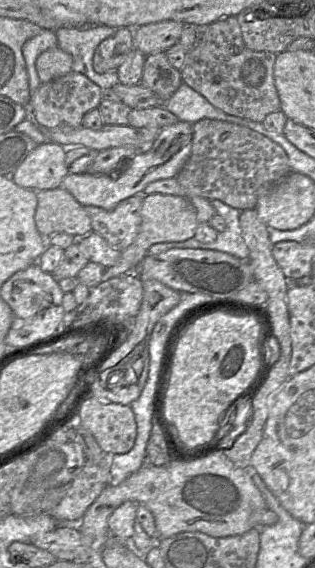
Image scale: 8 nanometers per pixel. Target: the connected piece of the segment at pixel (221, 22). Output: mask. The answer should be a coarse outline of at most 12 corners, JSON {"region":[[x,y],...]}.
{"region":[[236,16],[199,30],[184,83],[229,115],[280,110],[277,54]]}

